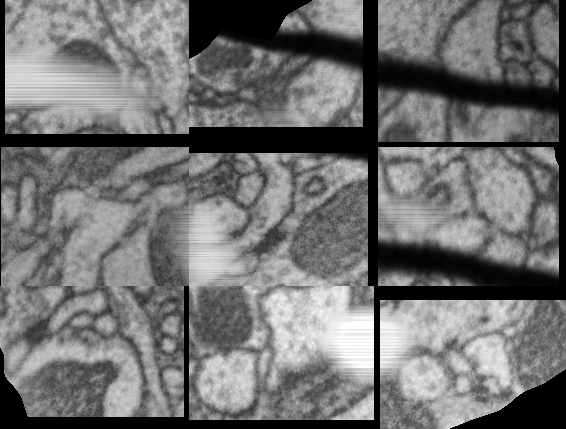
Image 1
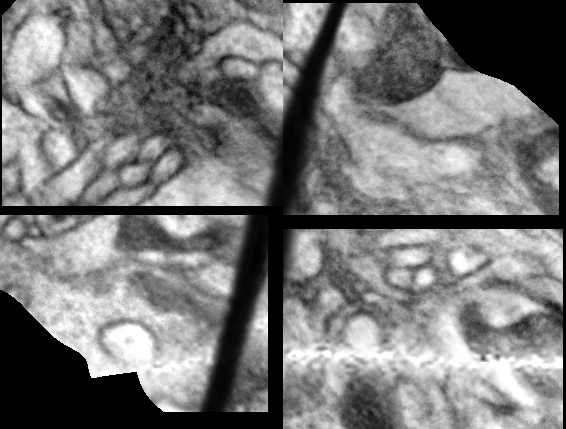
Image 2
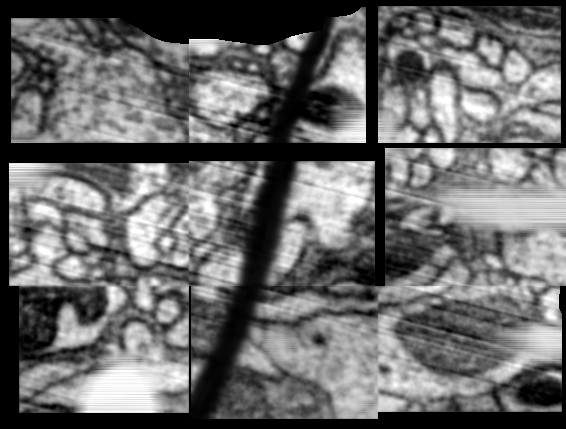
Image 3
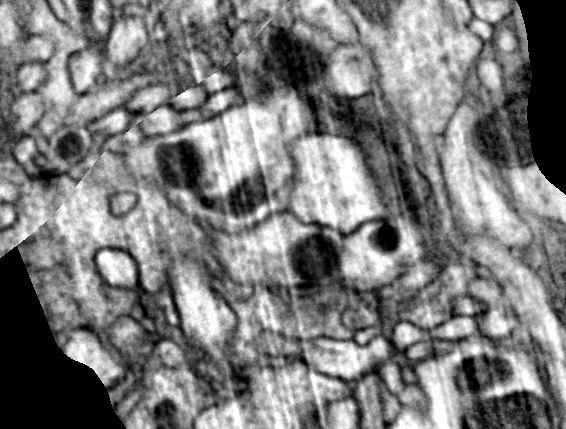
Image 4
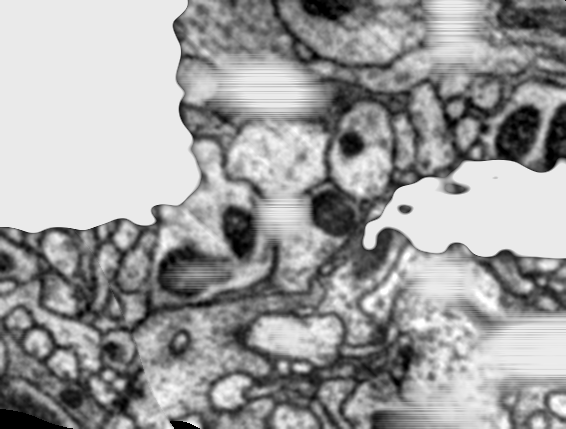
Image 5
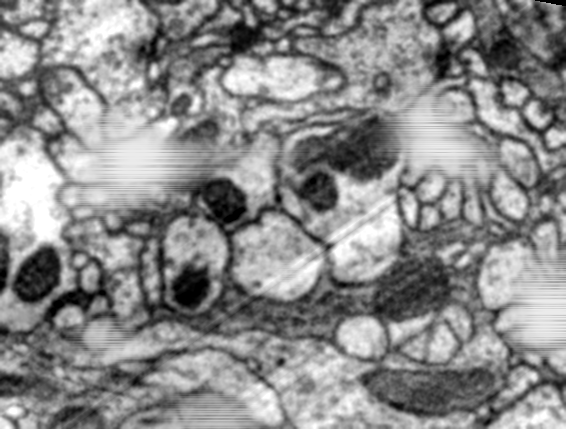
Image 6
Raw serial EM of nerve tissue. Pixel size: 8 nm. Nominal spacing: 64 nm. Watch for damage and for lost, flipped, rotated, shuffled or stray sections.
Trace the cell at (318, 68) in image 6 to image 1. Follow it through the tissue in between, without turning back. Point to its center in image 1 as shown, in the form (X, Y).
(319, 94)

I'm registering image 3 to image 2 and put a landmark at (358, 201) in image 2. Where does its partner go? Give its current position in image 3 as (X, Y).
(217, 318)

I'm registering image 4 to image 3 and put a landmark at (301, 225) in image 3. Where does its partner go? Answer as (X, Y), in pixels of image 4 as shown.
(285, 146)

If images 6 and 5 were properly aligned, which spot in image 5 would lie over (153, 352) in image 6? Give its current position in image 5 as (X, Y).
(403, 56)

